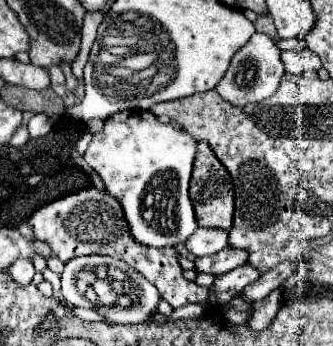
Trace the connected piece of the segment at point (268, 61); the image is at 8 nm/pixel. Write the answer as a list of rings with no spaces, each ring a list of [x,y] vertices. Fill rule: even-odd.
[[[255,32],[251,36],[251,40],[247,42],[247,46],[243,46],[235,54],[235,58],[231,58],[229,70],[221,78],[217,92],[223,100],[227,100],[233,106],[245,106],[245,104],[251,104],[251,102],[261,102],[261,100],[269,98],[271,94],[275,94],[283,74],[285,74],[285,68],[283,68],[283,62],[281,62],[281,50],[277,48],[275,40],[267,34]]]

